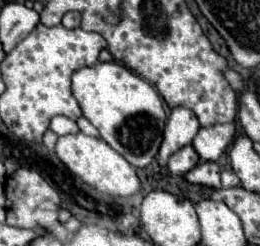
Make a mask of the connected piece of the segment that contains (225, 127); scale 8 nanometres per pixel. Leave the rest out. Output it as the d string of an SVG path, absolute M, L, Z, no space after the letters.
M213 124L197 132L193 146L203 160L215 162L227 150L233 138L235 138L235 124Z

